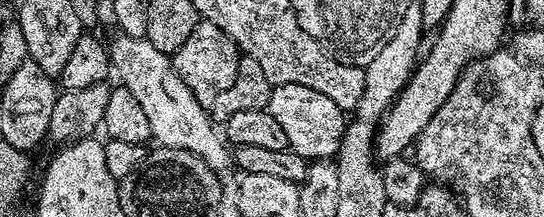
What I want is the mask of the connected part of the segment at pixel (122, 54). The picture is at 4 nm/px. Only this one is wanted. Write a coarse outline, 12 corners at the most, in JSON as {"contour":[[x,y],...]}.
{"contour":[[146,38],[109,44],[152,137],[214,172],[233,164],[208,109]]}

